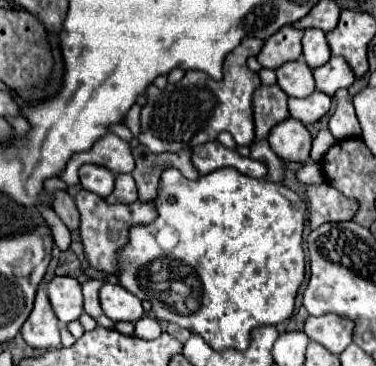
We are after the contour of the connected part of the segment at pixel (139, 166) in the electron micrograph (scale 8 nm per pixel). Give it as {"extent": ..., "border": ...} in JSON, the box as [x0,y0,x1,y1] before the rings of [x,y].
{"extent":[133,145,199,201],"border":[[[143,145],[133,149],[135,157],[135,169],[133,169],[133,179],[137,183],[139,191],[139,201],[151,201],[157,197],[159,189],[159,175],[167,167],[179,169],[185,177],[197,179],[199,173],[191,165],[191,153],[185,149],[183,153],[151,153],[149,149],[143,149]]]}

